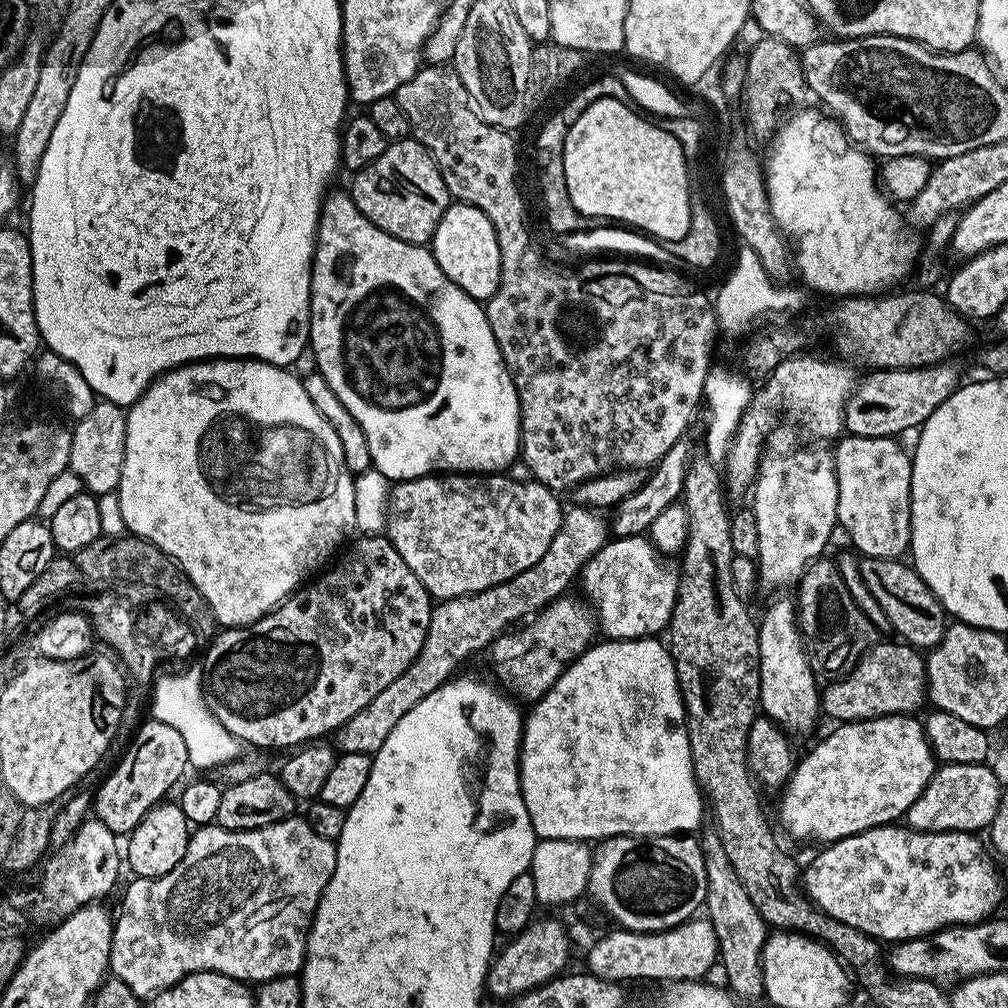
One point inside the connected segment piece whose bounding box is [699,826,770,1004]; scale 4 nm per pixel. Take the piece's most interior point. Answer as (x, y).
(741, 932)

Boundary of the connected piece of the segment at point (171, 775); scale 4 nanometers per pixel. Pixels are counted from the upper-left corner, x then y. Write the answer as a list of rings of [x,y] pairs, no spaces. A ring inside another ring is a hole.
[[[151,718],[145,719],[132,736],[127,751],[116,760],[114,767],[103,777],[102,783],[95,789],[94,816],[117,834],[131,834],[149,810],[161,803],[167,797],[164,795],[172,787],[175,789],[185,779],[184,771],[189,771],[189,768],[186,742],[182,742],[182,734],[178,734],[178,730],[174,730],[174,726],[166,726],[166,722],[158,722]]]

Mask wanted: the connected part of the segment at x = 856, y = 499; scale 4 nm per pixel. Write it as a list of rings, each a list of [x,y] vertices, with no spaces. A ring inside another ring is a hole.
[[[851,434],[841,435],[835,441],[835,444],[837,444],[832,452],[832,461],[836,463],[836,477],[838,478],[838,514],[836,519],[842,532],[844,528],[845,534],[852,539],[853,546],[851,545],[851,547],[861,557],[869,556],[879,560],[899,560],[909,551],[912,542],[912,458],[907,451],[904,453],[904,448],[899,444],[900,442],[899,439],[891,436],[853,436]]]

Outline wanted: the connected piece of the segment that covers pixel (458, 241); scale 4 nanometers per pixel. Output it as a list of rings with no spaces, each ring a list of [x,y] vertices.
[[[449,203],[446,214],[442,214],[442,222],[434,230],[430,241],[432,257],[442,266],[446,278],[459,286],[467,296],[487,302],[498,290],[502,258],[498,254],[498,238],[494,234],[494,226],[490,226],[490,218],[469,204]]]

